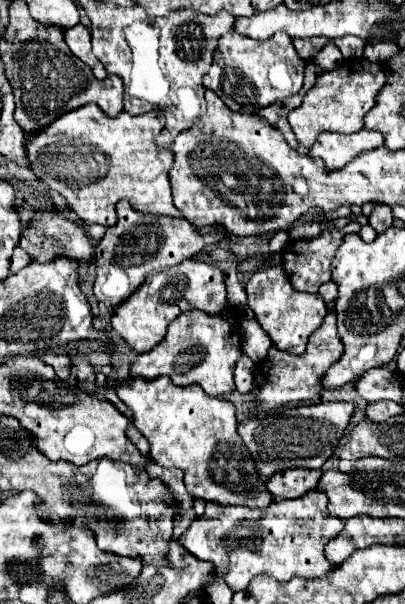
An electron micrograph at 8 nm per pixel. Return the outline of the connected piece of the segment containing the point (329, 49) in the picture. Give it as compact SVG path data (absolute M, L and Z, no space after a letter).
M327 42L323 46L323 50L319 52L319 56L313 58L313 62L319 64L323 70L333 70L333 68L337 68L343 62L343 54L333 42Z

